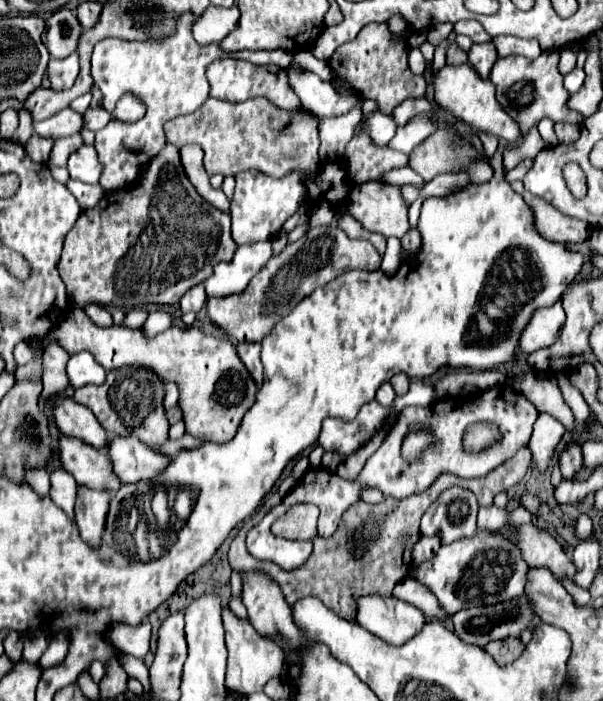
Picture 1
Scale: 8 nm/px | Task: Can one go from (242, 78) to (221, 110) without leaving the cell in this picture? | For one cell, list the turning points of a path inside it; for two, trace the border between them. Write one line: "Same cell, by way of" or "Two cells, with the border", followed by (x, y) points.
Two cells, with the border (209, 96), (235, 104), (256, 97), (265, 97), (270, 103), (281, 109)

